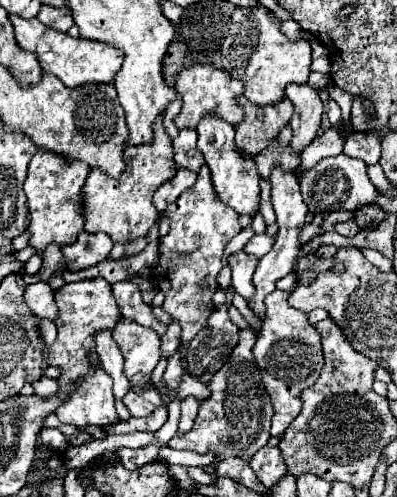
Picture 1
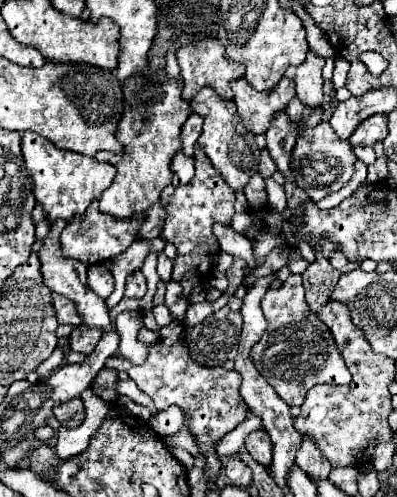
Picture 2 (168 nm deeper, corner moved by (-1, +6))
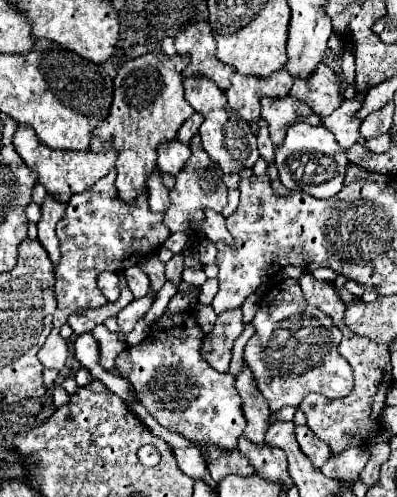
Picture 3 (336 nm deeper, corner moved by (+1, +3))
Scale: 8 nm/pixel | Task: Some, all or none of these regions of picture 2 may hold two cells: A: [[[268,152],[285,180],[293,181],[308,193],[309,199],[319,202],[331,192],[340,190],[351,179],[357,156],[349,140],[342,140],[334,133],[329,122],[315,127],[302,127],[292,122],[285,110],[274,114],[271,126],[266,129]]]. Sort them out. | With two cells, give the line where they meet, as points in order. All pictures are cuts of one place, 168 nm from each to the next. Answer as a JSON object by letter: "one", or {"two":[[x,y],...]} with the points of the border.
{"A":{"two":[[302,127],[296,135],[289,160],[289,168],[293,180]]}}

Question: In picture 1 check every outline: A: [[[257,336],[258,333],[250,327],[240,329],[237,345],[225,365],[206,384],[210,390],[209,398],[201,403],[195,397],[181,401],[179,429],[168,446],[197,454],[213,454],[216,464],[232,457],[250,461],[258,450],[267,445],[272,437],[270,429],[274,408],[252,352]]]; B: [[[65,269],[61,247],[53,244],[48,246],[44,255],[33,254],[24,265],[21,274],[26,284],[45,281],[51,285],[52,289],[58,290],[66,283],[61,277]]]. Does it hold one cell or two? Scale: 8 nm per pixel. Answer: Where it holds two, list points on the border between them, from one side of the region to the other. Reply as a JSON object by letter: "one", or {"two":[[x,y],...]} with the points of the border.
{"A":{"two":[[199,403],[192,425],[185,431],[177,434]]},"B":{"two":[[42,255],[42,264],[38,271],[32,275],[26,274],[23,276]]}}

